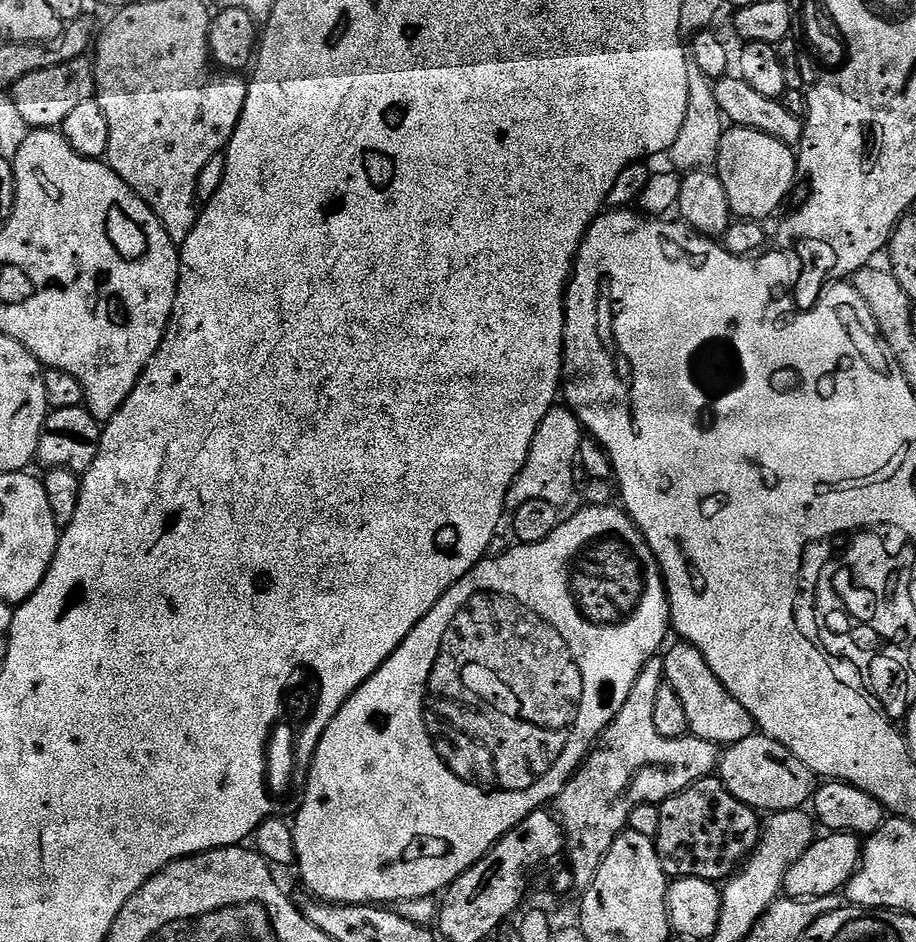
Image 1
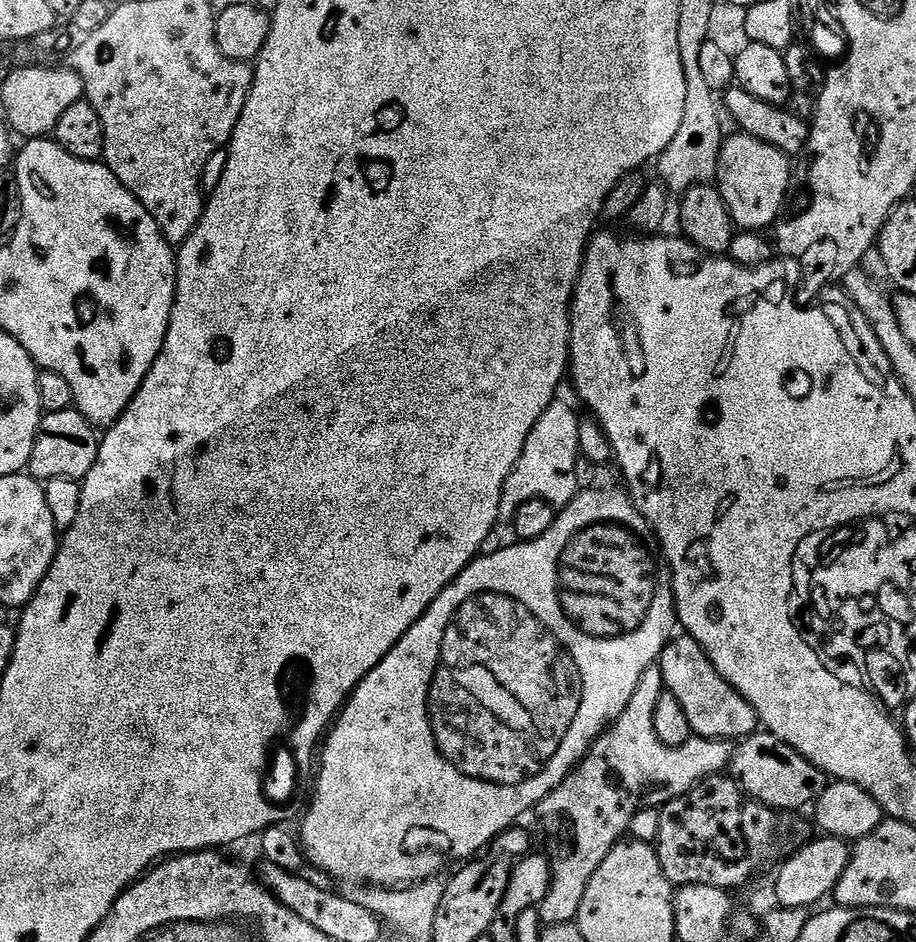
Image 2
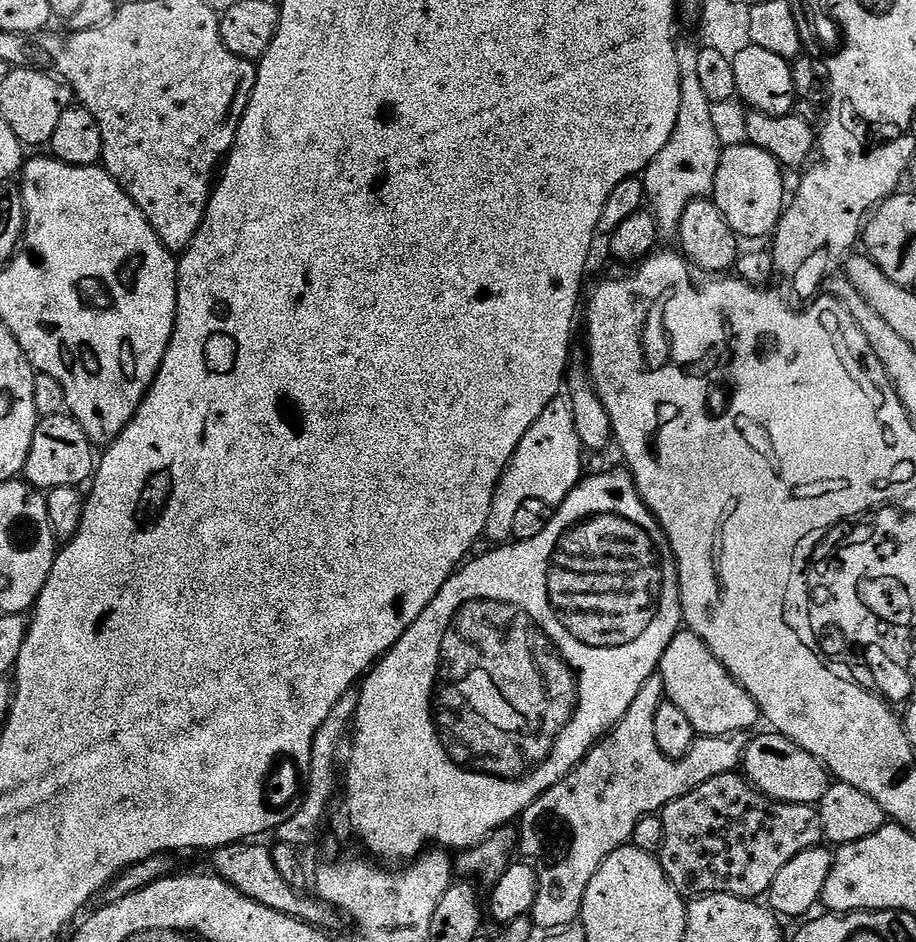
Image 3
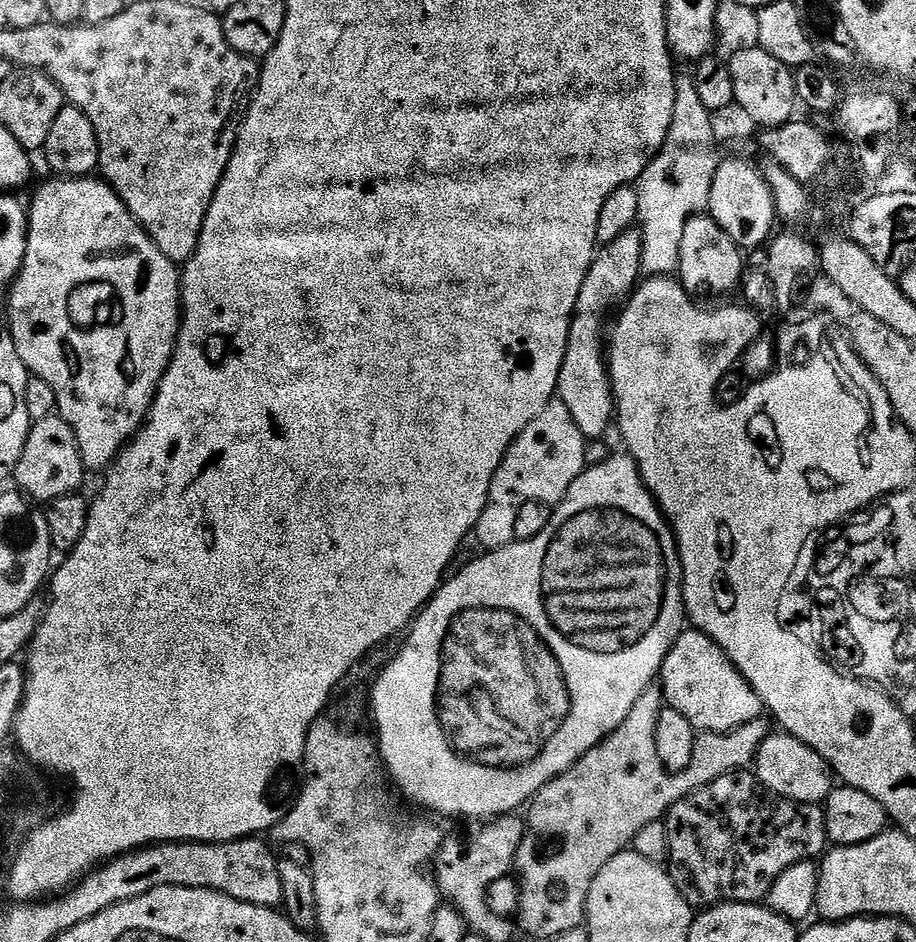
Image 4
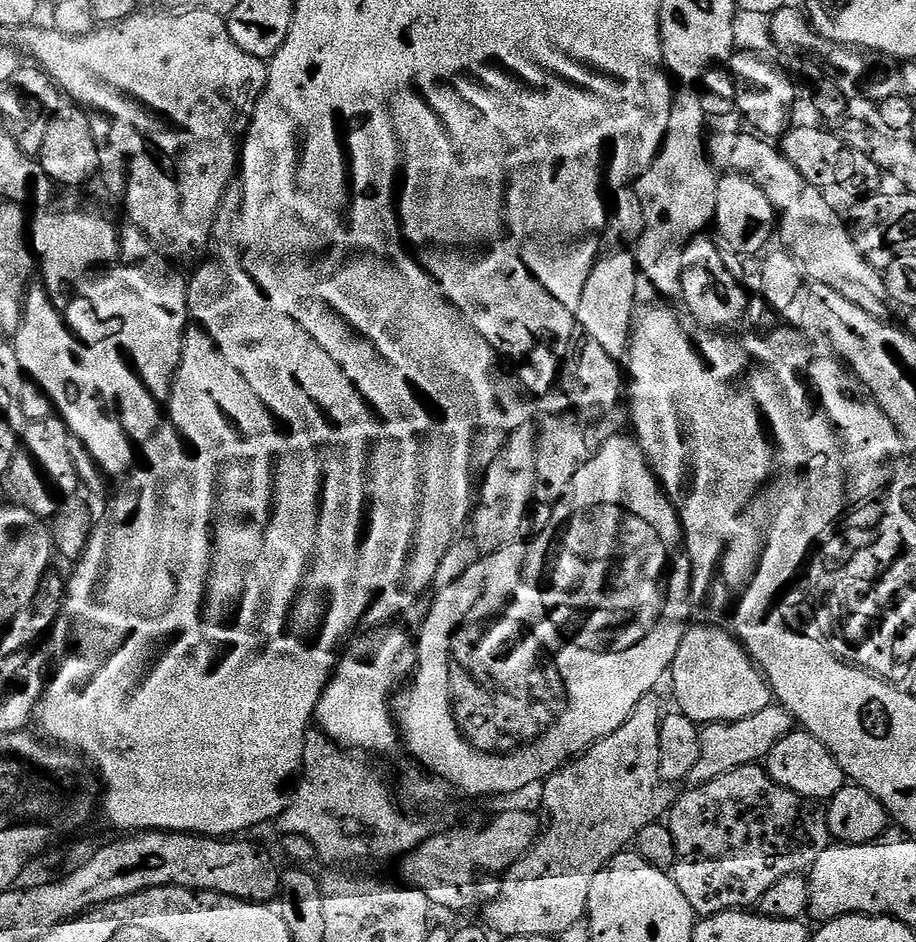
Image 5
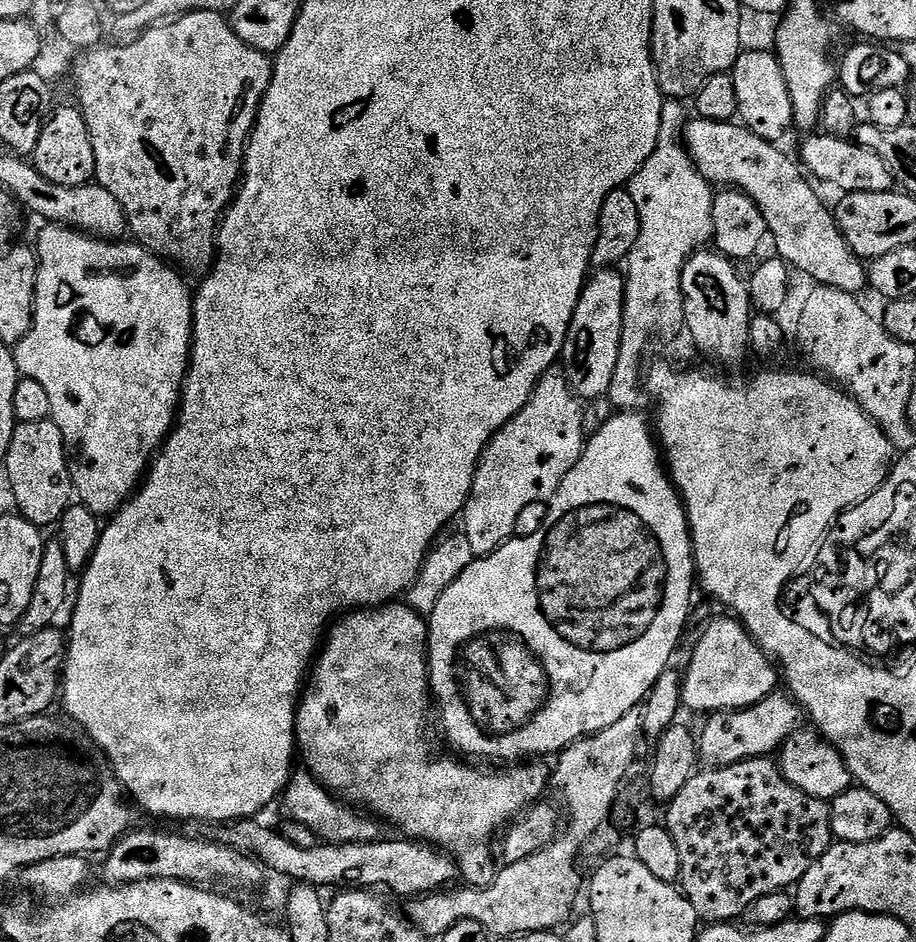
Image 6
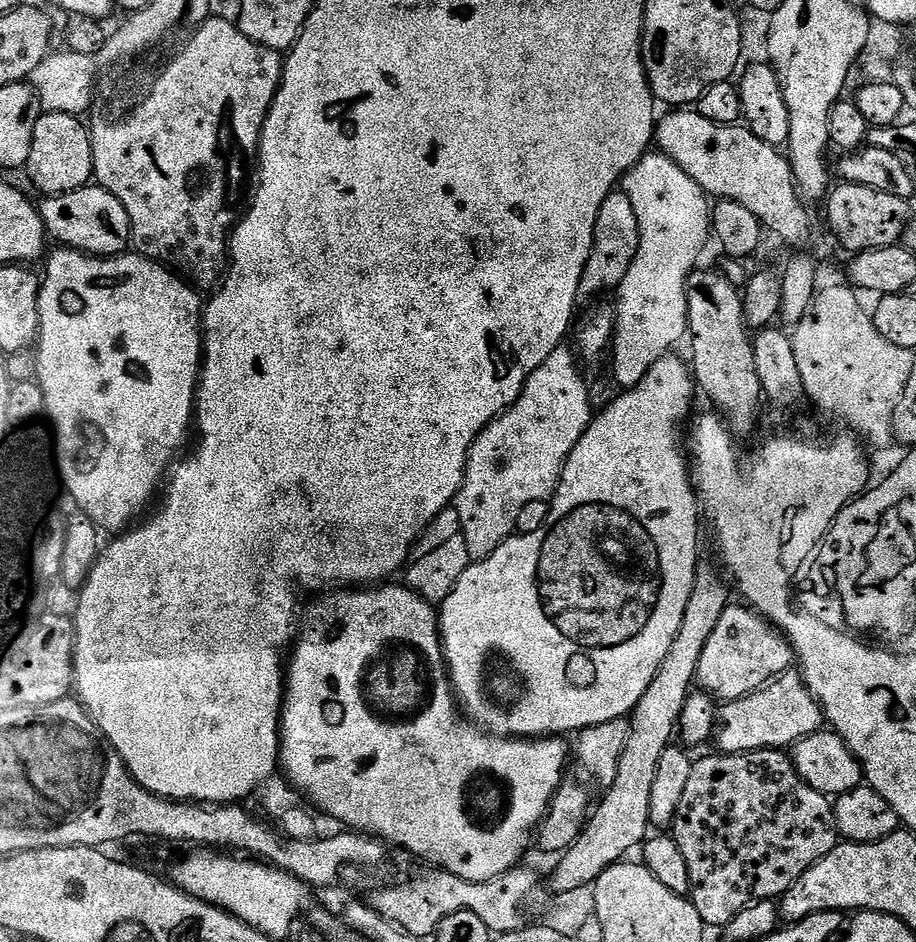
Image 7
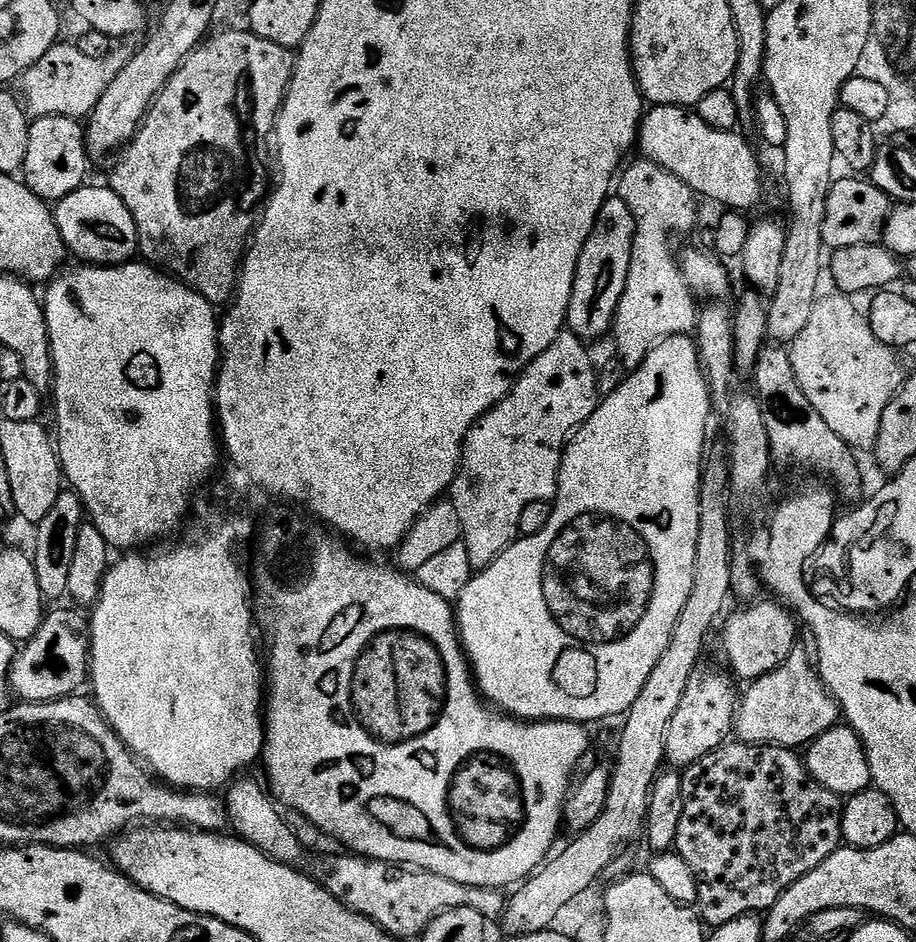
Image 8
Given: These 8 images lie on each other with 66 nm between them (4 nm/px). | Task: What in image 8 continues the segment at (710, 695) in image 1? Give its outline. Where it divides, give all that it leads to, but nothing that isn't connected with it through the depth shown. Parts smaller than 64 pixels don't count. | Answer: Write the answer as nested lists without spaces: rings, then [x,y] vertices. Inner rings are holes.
[[[771,603],[744,606],[741,612],[734,613],[732,617],[729,615],[723,621],[724,633],[720,636],[720,644],[724,647],[725,658],[728,659],[727,667],[734,673],[737,681],[751,682],[770,674],[778,666],[782,666],[782,662],[786,662],[788,652],[794,646],[793,617],[789,609],[779,603]]]

